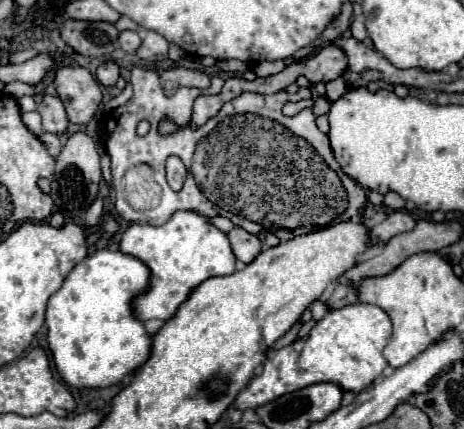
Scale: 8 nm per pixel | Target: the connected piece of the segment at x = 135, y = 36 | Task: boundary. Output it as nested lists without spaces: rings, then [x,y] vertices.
[[[121,31],[119,35],[119,47],[127,53],[135,53],[141,45],[141,37],[137,31]]]

